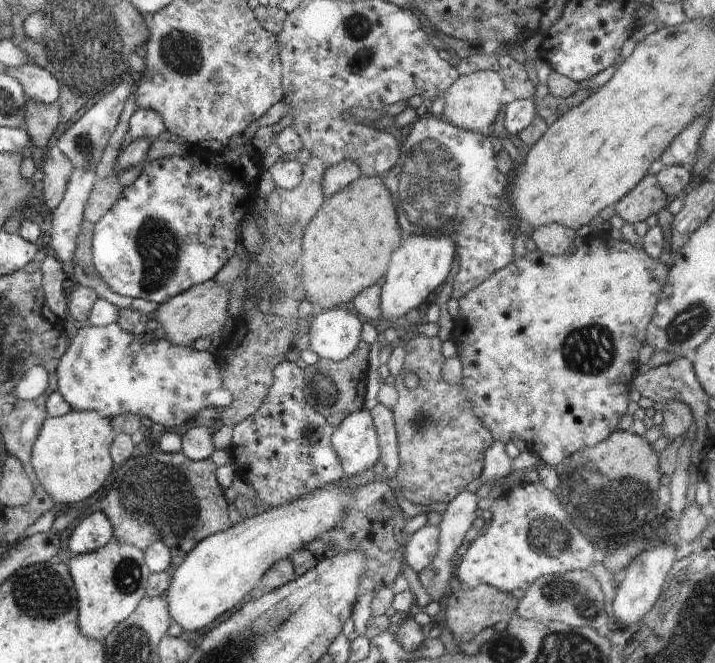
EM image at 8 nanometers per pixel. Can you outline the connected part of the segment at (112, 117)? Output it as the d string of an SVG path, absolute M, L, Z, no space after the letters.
M129 78L121 81L110 94L98 99L90 110L86 110L79 120L73 119L72 126L60 136L56 146L70 160L70 164L74 166L74 169L90 170L100 162L102 152L104 152L112 133L116 130L116 126L118 126L124 102L134 92L134 85Z

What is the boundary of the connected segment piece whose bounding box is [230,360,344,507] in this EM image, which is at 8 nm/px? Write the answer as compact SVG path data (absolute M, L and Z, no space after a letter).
M282 361L273 368L273 383L260 408L233 426L230 453L236 477L252 485L258 501L270 507L290 504L344 476L331 443L333 428L306 402L303 388L303 370L294 361Z

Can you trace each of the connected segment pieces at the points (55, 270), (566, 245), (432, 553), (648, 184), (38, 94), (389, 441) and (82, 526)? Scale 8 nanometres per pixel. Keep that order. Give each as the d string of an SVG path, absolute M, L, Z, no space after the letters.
M47 255L42 264L42 286L48 308L63 322L70 318L68 304L62 291L66 278L63 263L54 255Z
M561 224L538 226L531 236L537 250L547 255L560 256L574 249L575 230Z
M426 523L408 537L403 547L405 564L412 566L416 572L422 572L438 554L440 546L440 526Z
M647 173L644 178L615 204L615 214L626 223L642 222L667 208L667 195L660 188L657 176Z
M27 62L18 68L7 67L6 74L20 83L27 100L44 104L56 103L60 96L58 81L46 69Z
M378 403L369 411L378 434L379 461L384 466L382 478L390 482L388 478L395 477L401 465L398 452L398 437L392 410Z
M94 512L82 519L69 538L73 555L83 555L98 550L113 539L113 528L104 512Z

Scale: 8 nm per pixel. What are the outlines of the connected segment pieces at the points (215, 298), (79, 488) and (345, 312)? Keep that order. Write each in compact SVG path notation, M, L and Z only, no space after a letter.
M208 280L202 284L191 286L186 292L181 292L174 298L169 298L166 302L156 307L156 321L162 326L166 339L176 346L192 346L197 338L202 336L216 336L215 350L219 339L222 337L226 319L229 317L229 295L231 289L218 284L216 280Z
M71 410L64 416L47 416L44 419L36 442L33 444L32 463L40 484L48 496L52 496L52 500L56 502L55 511L60 512L61 505L76 504L76 502L90 498L108 482L106 479L116 468L111 457L110 447L117 432L114 432L110 422L111 419L102 418L97 412L75 410Z
M351 307L321 310L311 320L309 349L333 361L348 358L360 344L362 319Z

